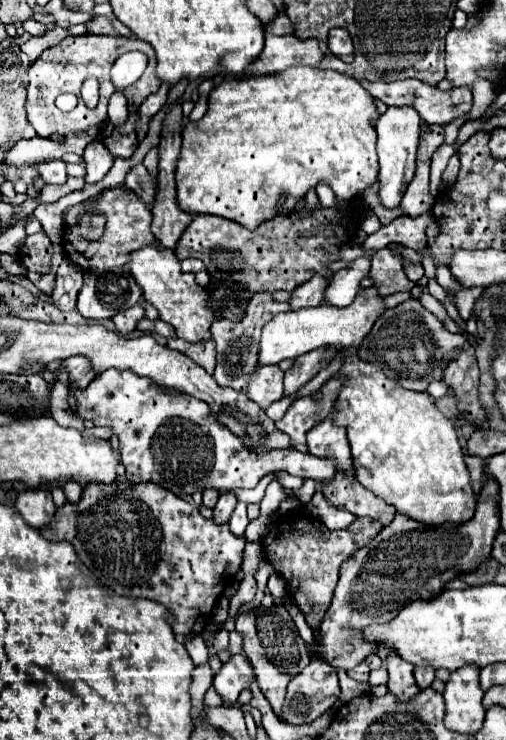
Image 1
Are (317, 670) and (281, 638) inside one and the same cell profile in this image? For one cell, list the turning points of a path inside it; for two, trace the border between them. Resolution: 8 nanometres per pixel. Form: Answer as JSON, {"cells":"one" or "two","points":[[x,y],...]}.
{"cells":"two","points":[[278,715],[283,710],[288,683],[296,675],[299,675],[305,666],[310,664],[312,657]]}

